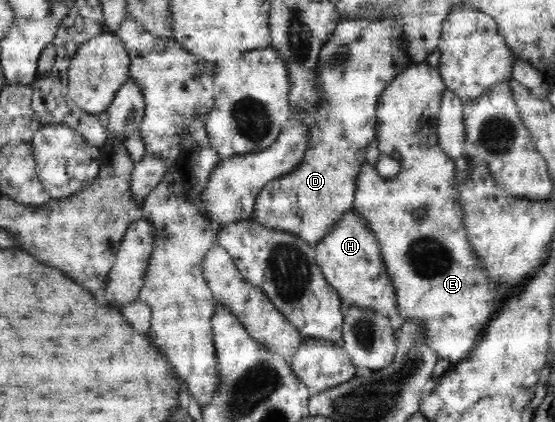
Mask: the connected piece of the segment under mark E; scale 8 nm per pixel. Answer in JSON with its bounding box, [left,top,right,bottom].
[353,61,500,364]

